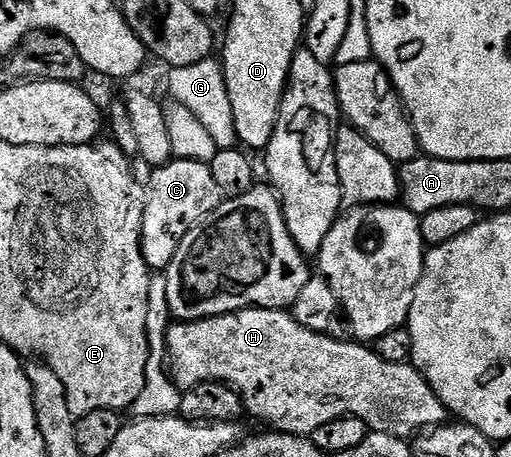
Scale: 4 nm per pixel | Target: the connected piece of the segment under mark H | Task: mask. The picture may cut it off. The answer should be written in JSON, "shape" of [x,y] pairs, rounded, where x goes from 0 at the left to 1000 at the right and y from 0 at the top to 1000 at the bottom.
{"shape":[[[487,672],[476,681],[456,681],[444,689],[425,689],[405,698],[386,698],[374,707],[341,702],[331,709],[333,718],[325,724],[321,748],[325,753],[325,781],[329,788],[329,810],[341,829],[341,838],[358,851],[370,851],[393,838],[440,838],[442,845],[458,849],[474,867],[474,888],[483,910],[491,908],[497,917],[507,917],[513,926],[523,926],[523,937],[554,952],[587,952],[603,956],[626,939],[626,930],[642,930],[642,921],[658,921],[665,912],[705,912],[722,930],[726,945],[744,952],[765,952],[777,961],[800,963],[836,939],[863,934],[875,923],[877,902],[873,888],[853,869],[853,860],[838,842],[838,834],[802,794],[769,794],[751,790],[732,770],[730,757],[710,755],[701,746],[677,742],[652,742],[652,731],[632,729],[599,720],[579,702],[573,687],[560,676],[538,676],[532,672]]]}

